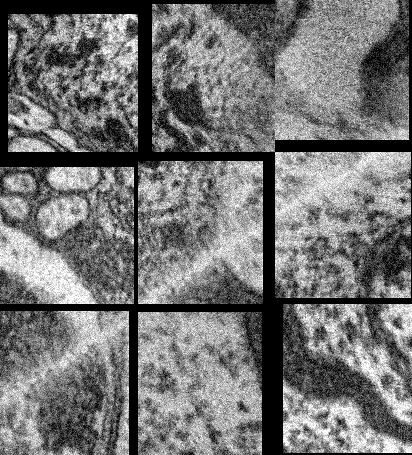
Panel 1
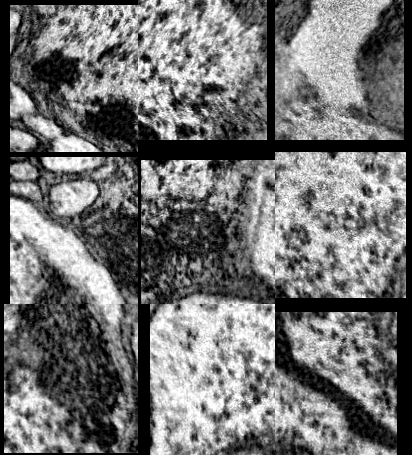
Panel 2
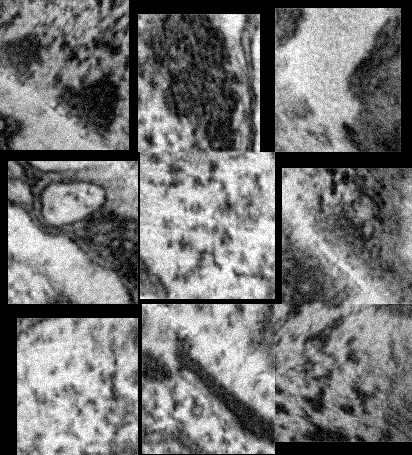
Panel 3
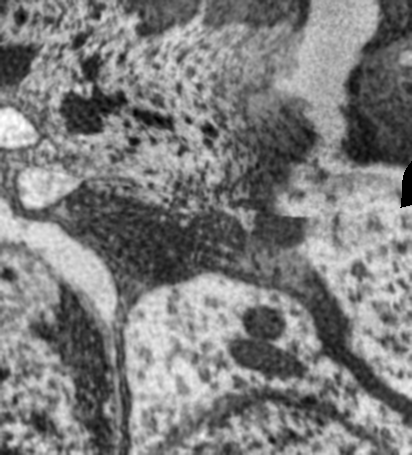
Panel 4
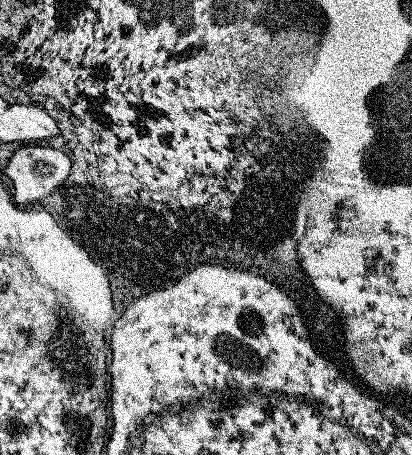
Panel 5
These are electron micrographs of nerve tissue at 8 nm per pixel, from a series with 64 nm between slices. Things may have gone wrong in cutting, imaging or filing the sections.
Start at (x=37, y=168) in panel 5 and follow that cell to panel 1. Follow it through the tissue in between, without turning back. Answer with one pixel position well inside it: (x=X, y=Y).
(x=57, y=215)

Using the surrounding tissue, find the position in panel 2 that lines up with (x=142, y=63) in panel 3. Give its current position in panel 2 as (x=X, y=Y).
(x=17, y=341)

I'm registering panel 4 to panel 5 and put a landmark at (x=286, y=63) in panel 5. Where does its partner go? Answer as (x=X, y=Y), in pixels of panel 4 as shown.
(x=274, y=55)

